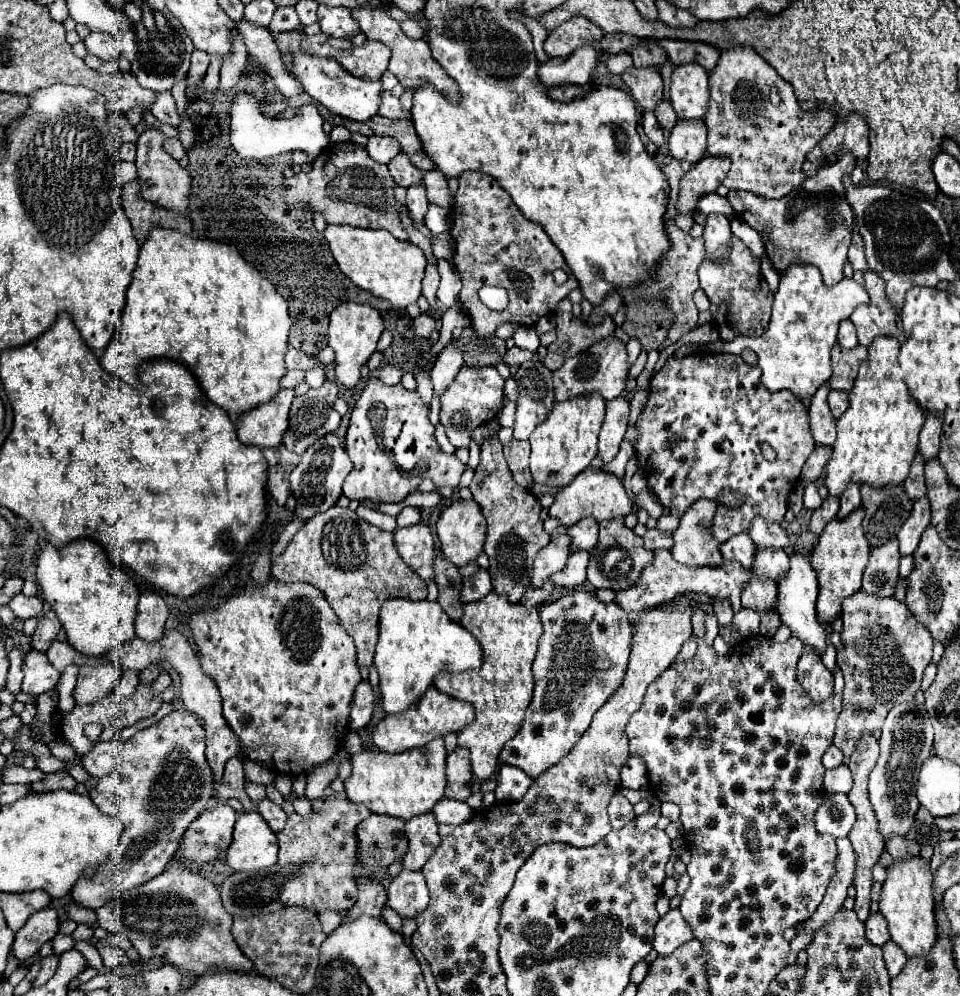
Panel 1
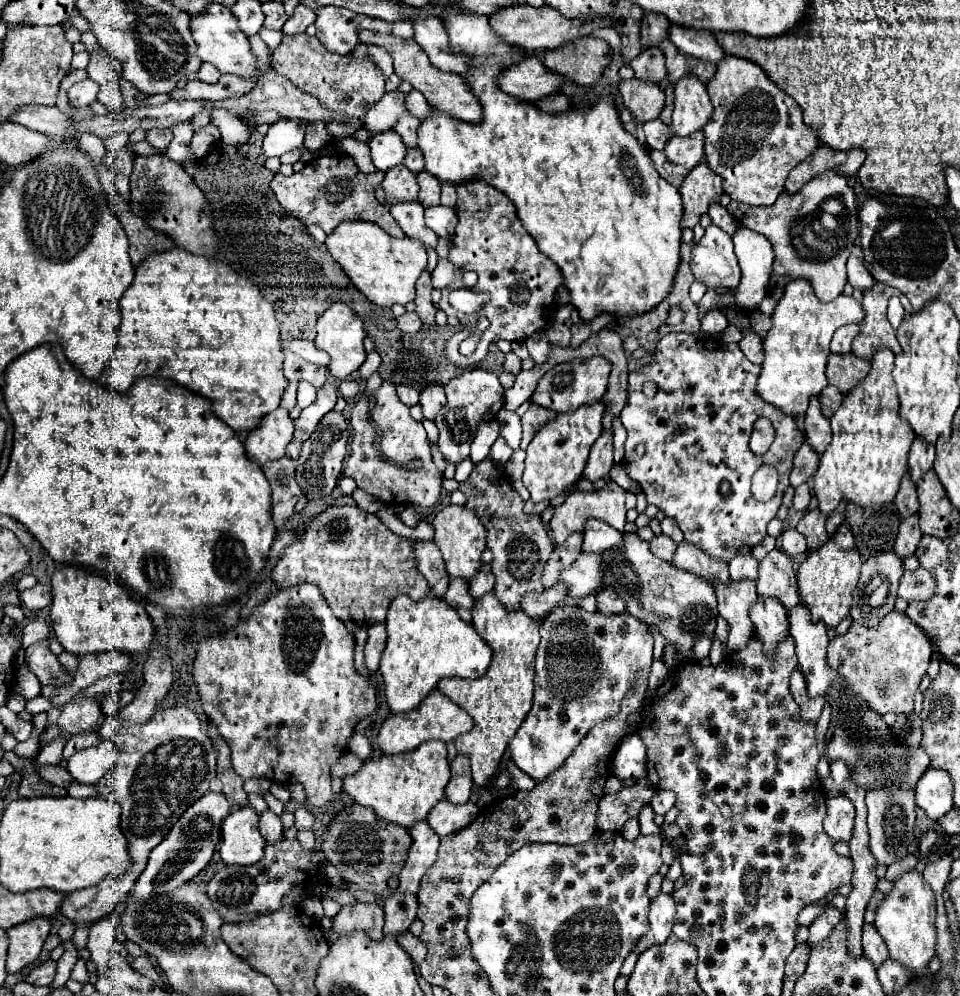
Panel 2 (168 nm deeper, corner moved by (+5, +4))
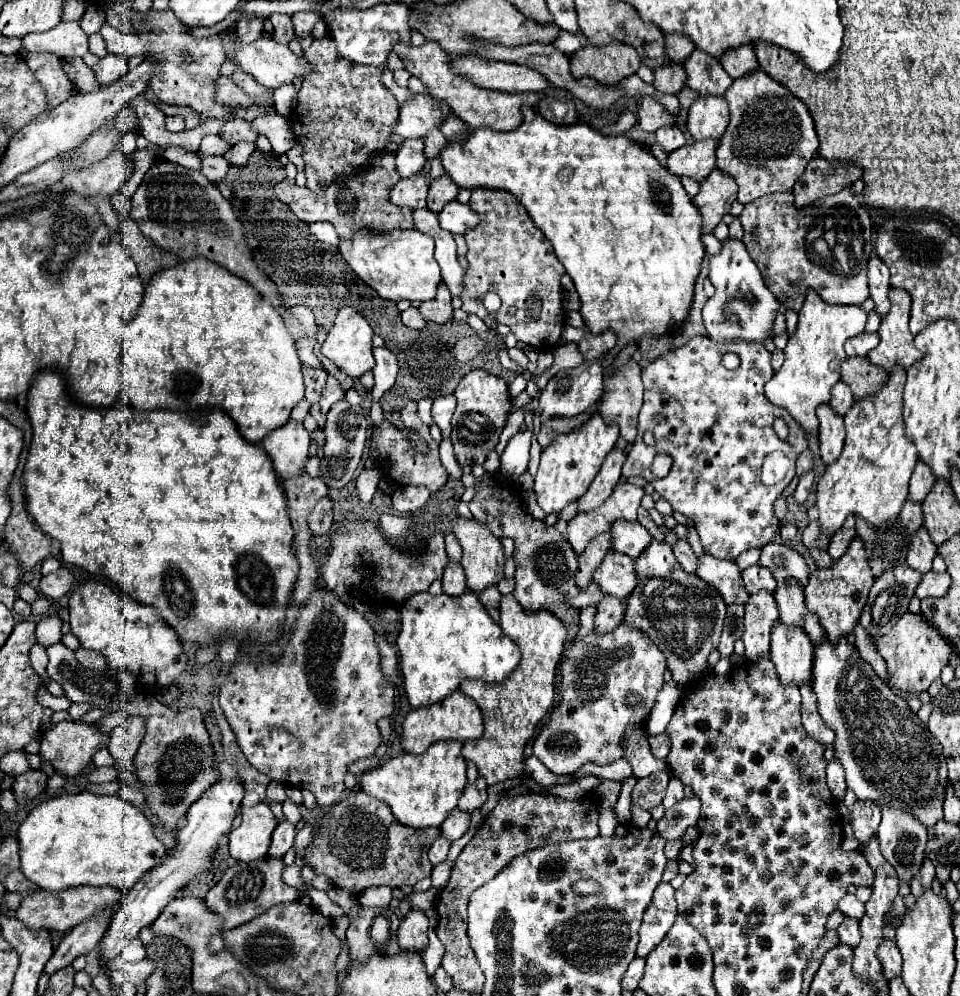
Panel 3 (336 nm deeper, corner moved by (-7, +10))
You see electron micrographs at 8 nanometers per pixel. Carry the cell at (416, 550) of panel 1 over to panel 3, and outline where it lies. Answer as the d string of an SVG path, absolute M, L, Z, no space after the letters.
M448 560L444 574L442 574L442 586L444 586L444 594L448 596L460 596L466 592L466 576L462 566L456 560Z

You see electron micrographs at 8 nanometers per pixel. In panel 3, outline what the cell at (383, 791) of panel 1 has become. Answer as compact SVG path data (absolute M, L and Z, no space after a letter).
M436 742L424 754L402 752L382 766L360 774L360 786L368 796L388 804L400 824L412 828L438 828L444 822L446 814L456 808L460 792L466 786L462 742Z

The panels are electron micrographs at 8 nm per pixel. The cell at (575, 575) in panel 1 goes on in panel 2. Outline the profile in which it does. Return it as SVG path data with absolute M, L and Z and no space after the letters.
M582 552L580 558L560 576L560 580L568 586L572 598L584 598L588 594L600 592L604 586L602 578L602 556L586 552Z

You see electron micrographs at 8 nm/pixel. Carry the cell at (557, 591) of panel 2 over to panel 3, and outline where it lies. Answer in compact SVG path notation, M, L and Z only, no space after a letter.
M590 582L588 588L580 590L580 592L578 592L578 598L572 600L572 602L568 602L568 604L574 606L574 608L586 608L586 606L590 606L590 604L598 604L598 602L602 600L602 596L604 596L604 594L602 594L600 586L598 586L596 582Z

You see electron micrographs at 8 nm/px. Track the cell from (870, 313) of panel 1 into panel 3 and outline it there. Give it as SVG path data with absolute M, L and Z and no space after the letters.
M890 288L888 298L890 312L882 318L882 324L878 328L880 344L868 352L868 360L890 372L894 364L902 364L904 368L908 368L908 364L914 364L920 358L920 350L914 346L914 336L908 330L912 298L906 290L900 288Z

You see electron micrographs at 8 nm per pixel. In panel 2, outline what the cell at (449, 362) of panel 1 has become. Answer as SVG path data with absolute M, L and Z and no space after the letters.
M428 386L420 392L420 406L422 406L422 412L424 412L426 420L434 420L444 404L446 404L444 388Z

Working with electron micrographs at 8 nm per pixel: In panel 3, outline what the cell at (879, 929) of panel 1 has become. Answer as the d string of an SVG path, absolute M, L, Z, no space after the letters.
M884 938L880 942L880 946L878 946L878 958L882 962L886 980L892 980L894 976L900 974L900 970L902 970L902 956L900 956L900 950L898 950L898 946L896 946L894 940Z

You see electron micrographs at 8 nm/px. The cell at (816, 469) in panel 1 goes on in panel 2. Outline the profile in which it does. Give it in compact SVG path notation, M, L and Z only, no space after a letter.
M804 442L794 456L794 468L790 472L790 484L796 488L802 482L806 482L810 476L814 476L818 470L818 460L820 460L820 456Z

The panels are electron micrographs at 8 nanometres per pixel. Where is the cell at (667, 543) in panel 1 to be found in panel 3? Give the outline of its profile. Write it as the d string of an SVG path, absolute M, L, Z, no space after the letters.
M680 538L680 540L674 544L672 550L674 550L674 556L676 556L678 564L680 564L686 572L696 574L696 554L692 552L690 544L688 544L684 538Z

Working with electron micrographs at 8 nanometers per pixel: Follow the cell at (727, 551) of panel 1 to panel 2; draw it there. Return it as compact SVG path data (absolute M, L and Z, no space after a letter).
M736 554L734 560L730 560L730 576L732 580L754 580L758 578L758 560L754 556L744 556L744 554Z

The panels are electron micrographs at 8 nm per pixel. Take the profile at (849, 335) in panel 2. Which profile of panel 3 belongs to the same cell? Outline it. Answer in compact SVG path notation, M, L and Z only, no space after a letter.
M862 332L846 340L846 354L848 356L866 356L878 344L878 332Z

